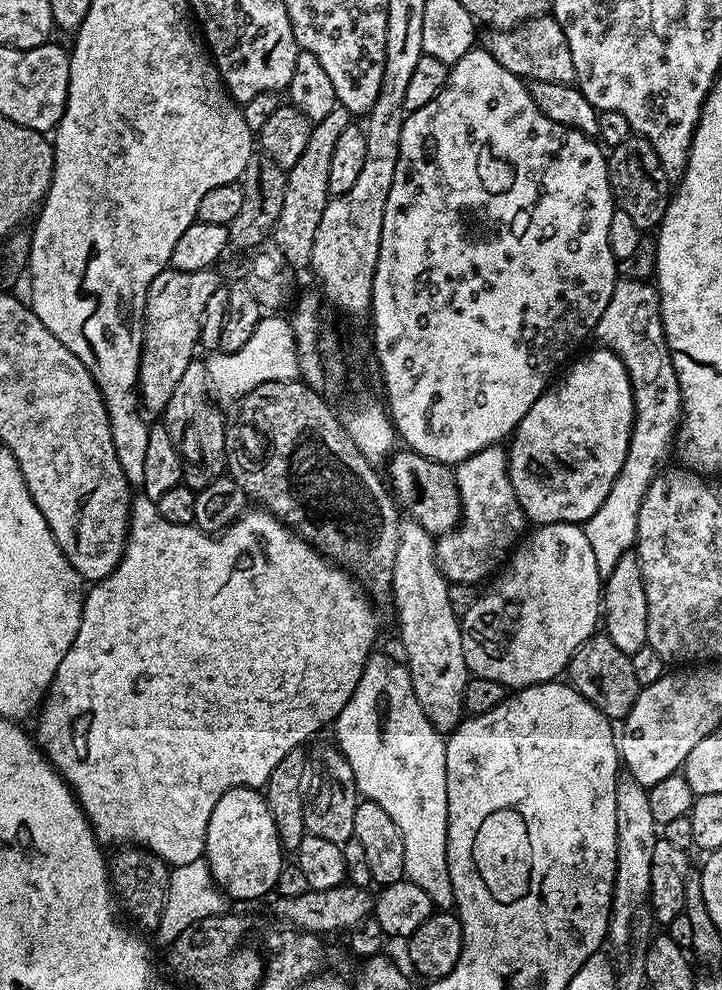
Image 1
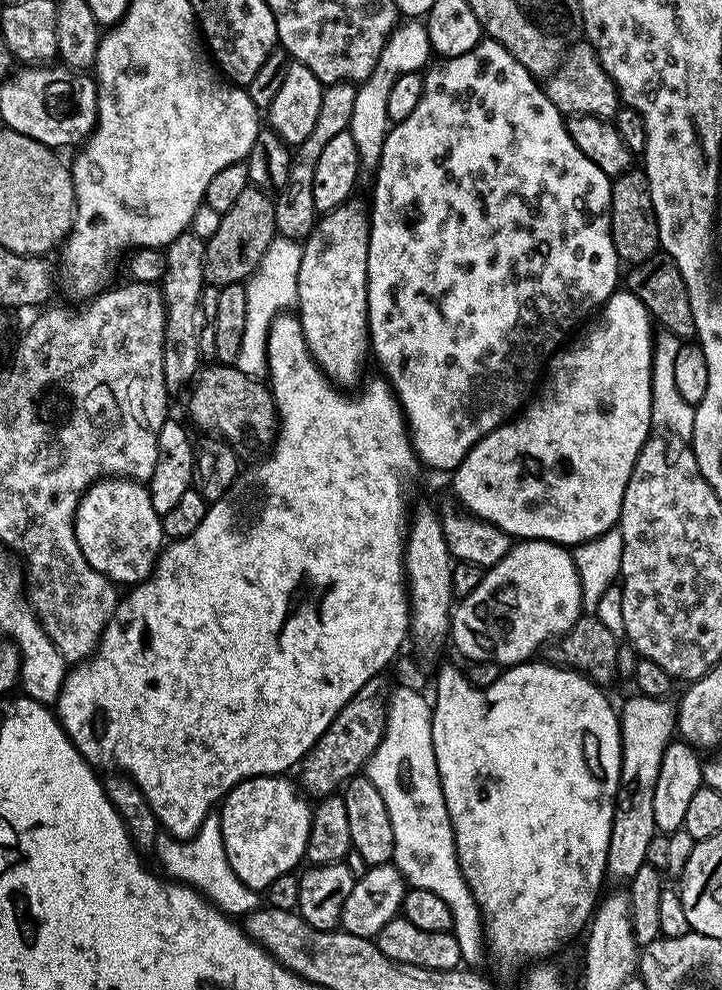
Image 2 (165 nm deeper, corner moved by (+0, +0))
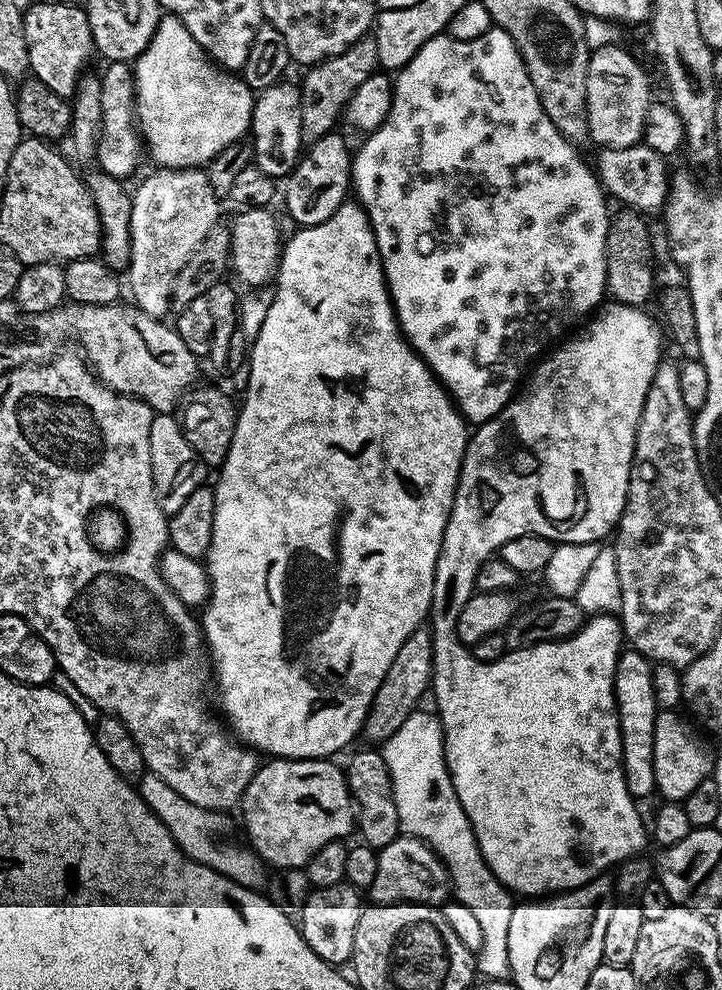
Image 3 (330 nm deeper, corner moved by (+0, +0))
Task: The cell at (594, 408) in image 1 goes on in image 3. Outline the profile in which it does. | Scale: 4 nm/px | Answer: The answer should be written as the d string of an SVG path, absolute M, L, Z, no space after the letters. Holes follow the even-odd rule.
M615 302L609 303L609 305L605 312L597 311L587 321L589 324L581 330L580 337L577 340L565 339L563 341L565 344L557 352L549 351L531 369L530 379L527 381L527 384L529 383L528 389L526 389L526 384L526 387L523 389L523 392L525 391L524 397L521 400L519 398L509 400L508 404L499 414L494 418L490 418L485 424L479 425L471 433L468 449L464 451L464 463L460 465L460 481L456 487L456 497L452 499L452 509L448 515L446 530L442 534L442 546L440 547L444 552L444 557L442 557L444 559L444 569L442 569L444 614L451 614L451 616L455 617L459 613L460 609L464 607L466 593L470 594L475 591L477 574L478 570L481 569L482 562L491 559L504 543L524 535L536 535L553 541L556 544L581 544L582 542L595 544L603 541L603 536L607 532L609 535L616 525L619 524L620 516L624 512L624 503L628 497L628 483L632 473L632 455L636 449L636 427L640 421L642 406L646 402L646 394L654 382L654 374L662 363L662 356L660 356L662 328L655 319L652 321L644 313L645 309L643 307L635 304L617 304ZM463 572L465 592L460 589L460 584L456 581Z

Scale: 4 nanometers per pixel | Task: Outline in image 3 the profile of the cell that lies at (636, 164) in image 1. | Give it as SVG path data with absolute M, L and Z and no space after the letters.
M621 207L620 213L608 221L606 230L606 278L607 295L617 304L647 305L652 296L652 236L643 215L634 208Z

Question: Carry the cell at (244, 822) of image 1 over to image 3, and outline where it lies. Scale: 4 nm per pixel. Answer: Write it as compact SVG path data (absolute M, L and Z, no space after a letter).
M272 758L269 764L261 763L256 769L250 786L246 786L239 811L244 811L244 832L248 835L251 851L265 865L277 868L303 868L332 840L343 841L344 835L354 828L354 805L348 793L348 777L345 769L331 759L323 760L282 760Z

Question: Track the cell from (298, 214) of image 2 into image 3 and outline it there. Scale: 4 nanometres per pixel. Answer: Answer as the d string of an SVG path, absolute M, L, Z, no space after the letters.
M365 38L354 42L342 54L313 64L307 69L304 81L299 81L300 105L302 106L302 138L301 145L307 146L318 142L327 132L333 131L341 123L344 108L350 102L354 90L366 82L373 72L380 68L378 46L375 39Z

